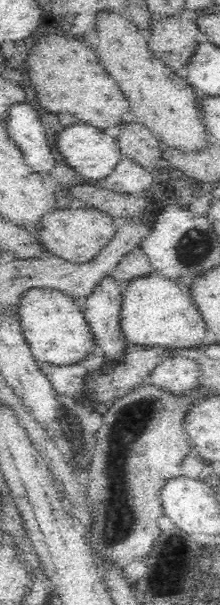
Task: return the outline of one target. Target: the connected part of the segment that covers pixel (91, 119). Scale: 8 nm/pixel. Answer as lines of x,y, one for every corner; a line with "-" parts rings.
49,34
39,38
27,58
27,72
35,84
37,98
47,112
67,112
79,118
79,122
93,124
97,128
119,126
131,121
129,102
119,90
117,82
109,78
105,66
99,62
95,50
79,40

